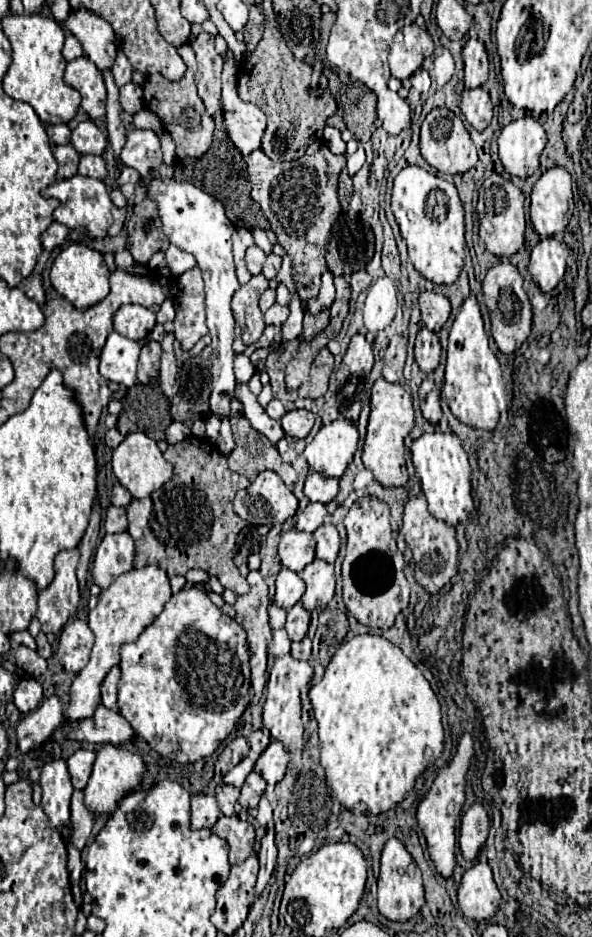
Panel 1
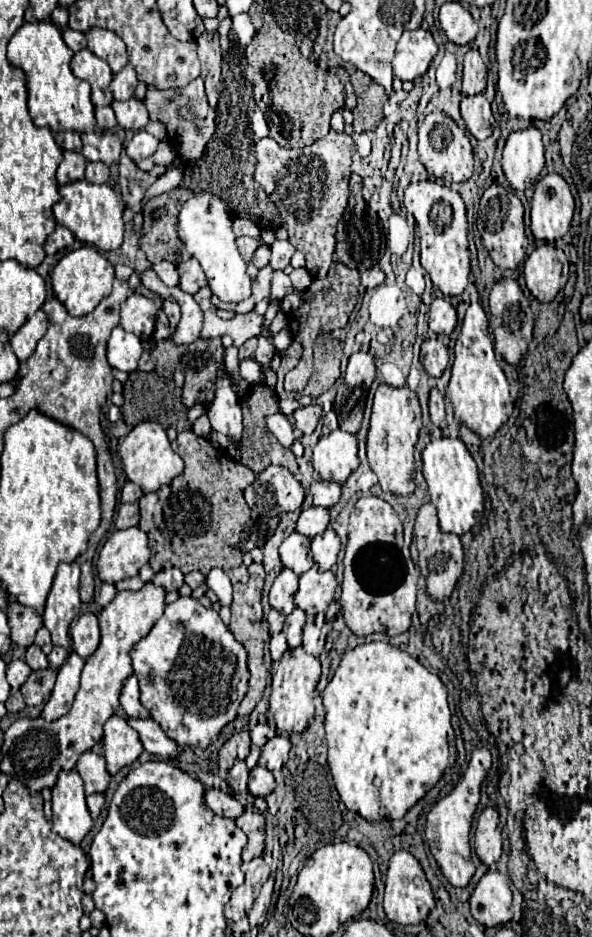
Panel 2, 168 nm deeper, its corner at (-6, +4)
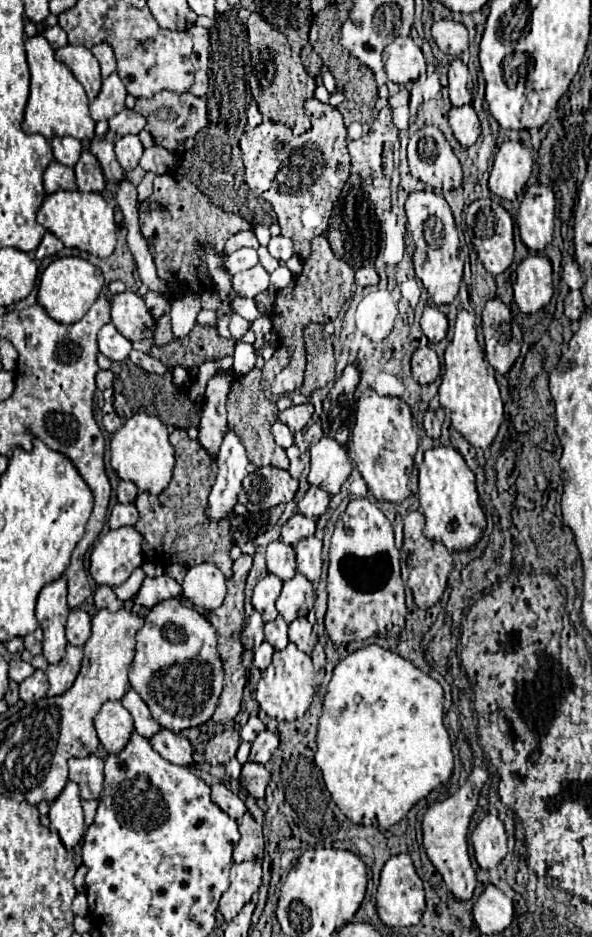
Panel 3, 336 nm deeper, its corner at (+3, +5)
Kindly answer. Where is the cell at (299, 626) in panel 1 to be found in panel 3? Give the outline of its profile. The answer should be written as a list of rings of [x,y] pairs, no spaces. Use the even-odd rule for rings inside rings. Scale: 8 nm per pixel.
[[[278,616],[276,620],[268,622],[264,626],[264,634],[266,634],[266,640],[270,644],[274,644],[276,650],[284,650],[286,644],[288,644],[288,624],[282,616]]]

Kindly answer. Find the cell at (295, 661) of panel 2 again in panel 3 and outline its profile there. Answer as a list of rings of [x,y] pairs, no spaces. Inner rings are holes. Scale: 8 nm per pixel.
[[[288,644],[284,650],[274,652],[272,664],[262,670],[262,678],[256,688],[256,700],[260,704],[260,710],[264,710],[270,718],[276,718],[278,722],[292,722],[296,718],[302,718],[308,706],[312,704],[314,696],[314,667],[308,654],[300,652],[296,644]]]

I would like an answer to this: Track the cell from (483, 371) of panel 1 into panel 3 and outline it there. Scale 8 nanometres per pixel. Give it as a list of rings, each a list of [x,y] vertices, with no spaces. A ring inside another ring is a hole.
[[[466,310],[458,312],[454,338],[444,352],[444,374],[438,396],[440,396],[440,406],[444,408],[452,426],[474,448],[486,448],[492,444],[505,419],[504,403],[496,378],[488,374],[484,362],[484,350],[476,340],[476,318]]]

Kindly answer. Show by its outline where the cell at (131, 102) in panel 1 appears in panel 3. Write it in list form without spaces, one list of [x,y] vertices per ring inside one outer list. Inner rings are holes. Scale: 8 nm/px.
[[[124,108],[116,116],[112,116],[108,122],[110,122],[110,130],[116,132],[118,136],[138,134],[146,124],[146,120],[136,110],[130,110],[130,108]]]

